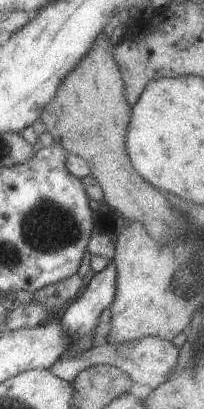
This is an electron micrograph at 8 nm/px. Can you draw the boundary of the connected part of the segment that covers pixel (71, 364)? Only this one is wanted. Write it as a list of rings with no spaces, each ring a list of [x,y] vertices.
[[[147,336],[143,339],[137,339],[137,341],[127,341],[121,345],[115,345],[115,343],[109,343],[108,341],[101,342],[101,345],[94,344],[91,349],[85,349],[81,355],[75,355],[75,357],[65,356],[63,359],[59,359],[51,371],[59,377],[67,381],[75,381],[85,369],[93,367],[97,364],[113,365],[129,373],[134,378],[135,383],[141,385],[148,385],[153,390],[159,387],[162,383],[165,383],[170,377],[175,367],[180,362],[180,349],[177,349],[177,345],[173,345],[171,339],[163,339],[159,336]]]

